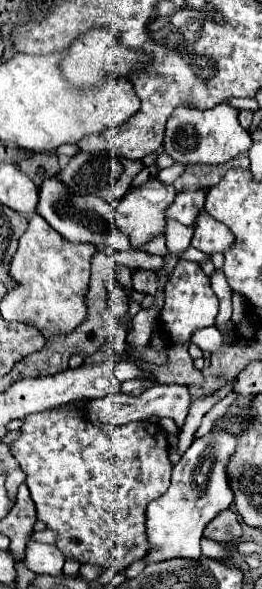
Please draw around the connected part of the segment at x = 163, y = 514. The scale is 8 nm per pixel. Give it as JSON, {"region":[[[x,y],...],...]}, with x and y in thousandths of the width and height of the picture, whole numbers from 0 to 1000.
{"region":[[[912,708],[874,711],[866,728],[821,728],[767,745],[744,745],[737,756],[706,766],[691,783],[660,789],[660,810],[645,830],[561,861],[561,919],[569,956],[637,952],[676,946],[760,949],[767,946],[767,908],[782,891],[828,878],[844,868],[874,864],[889,854],[889,834],[874,834],[874,817],[859,813],[859,786],[874,772],[897,766],[897,742],[905,732],[935,728],[935,711]]]}

